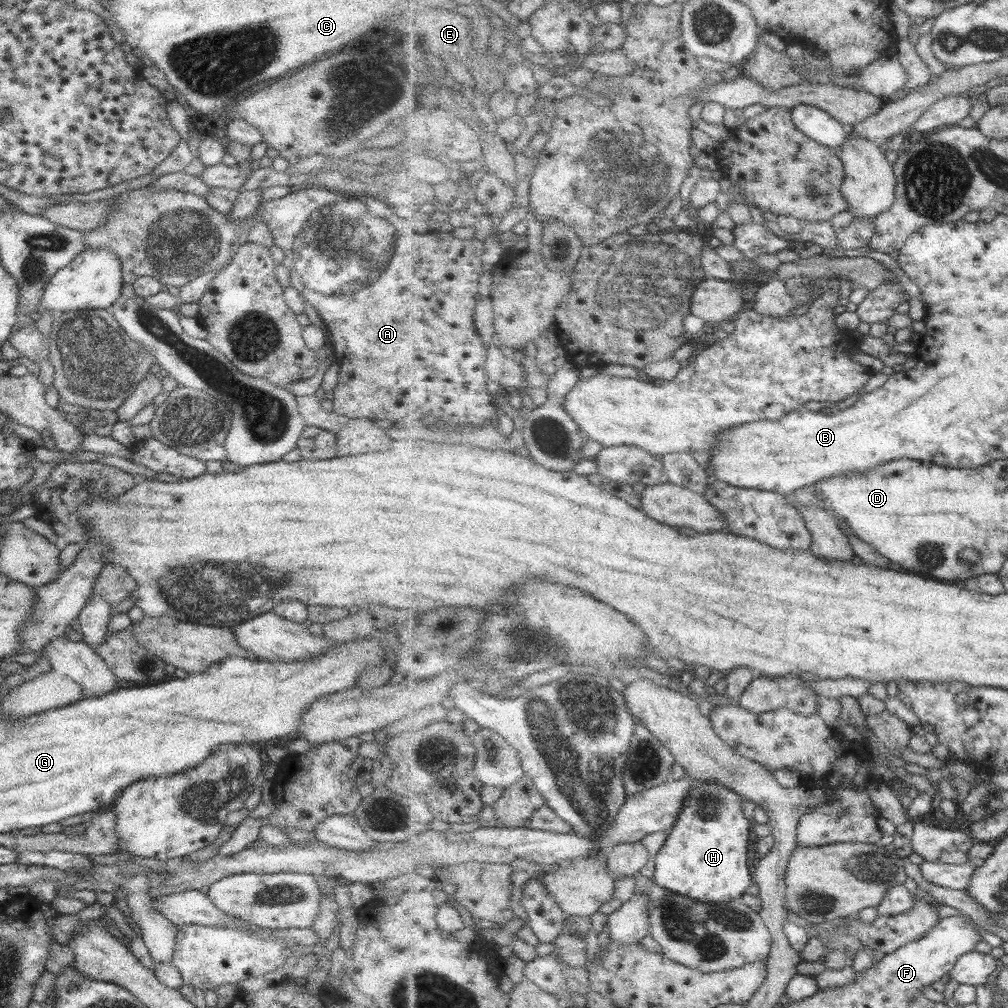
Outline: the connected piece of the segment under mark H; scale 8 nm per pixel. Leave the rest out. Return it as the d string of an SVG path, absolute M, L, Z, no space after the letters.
M696 781L673 830L668 833L666 845L654 860L654 881L701 902L719 904L741 899L755 882L747 858L751 822L743 814L742 798L737 791L718 782Z

